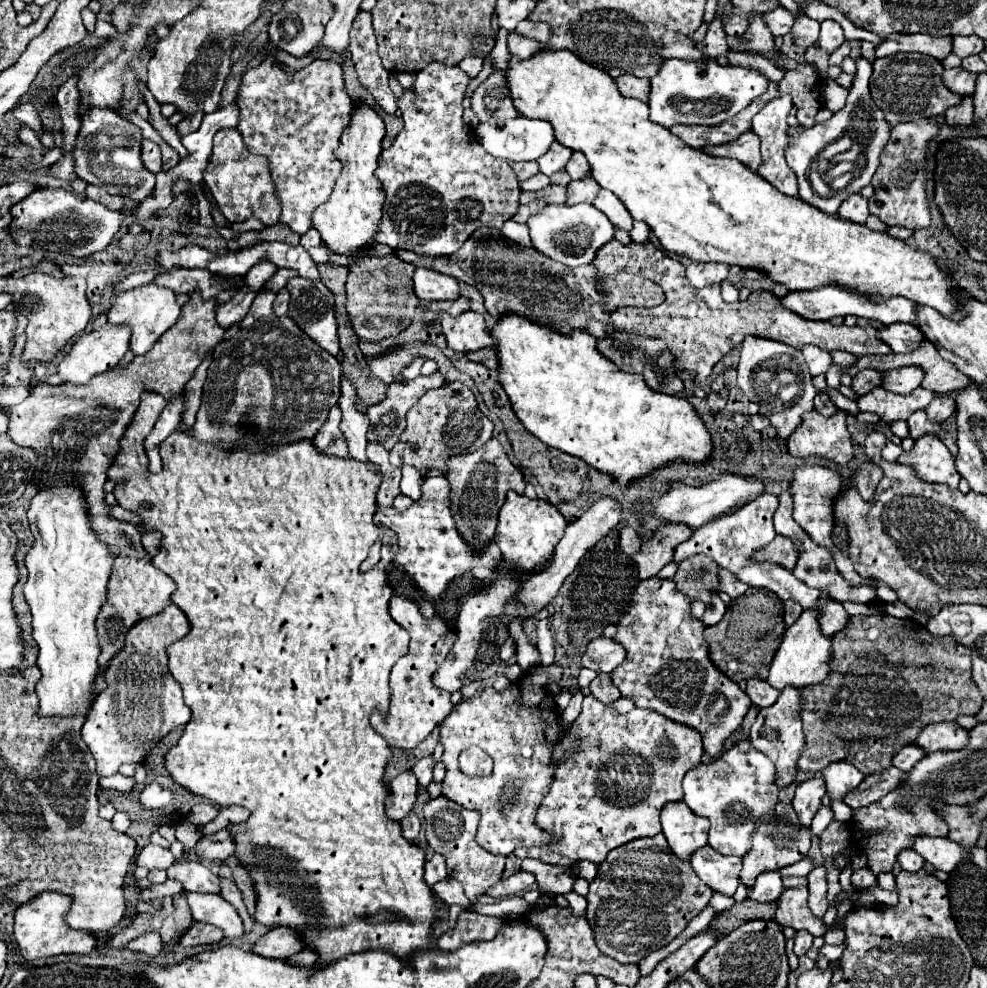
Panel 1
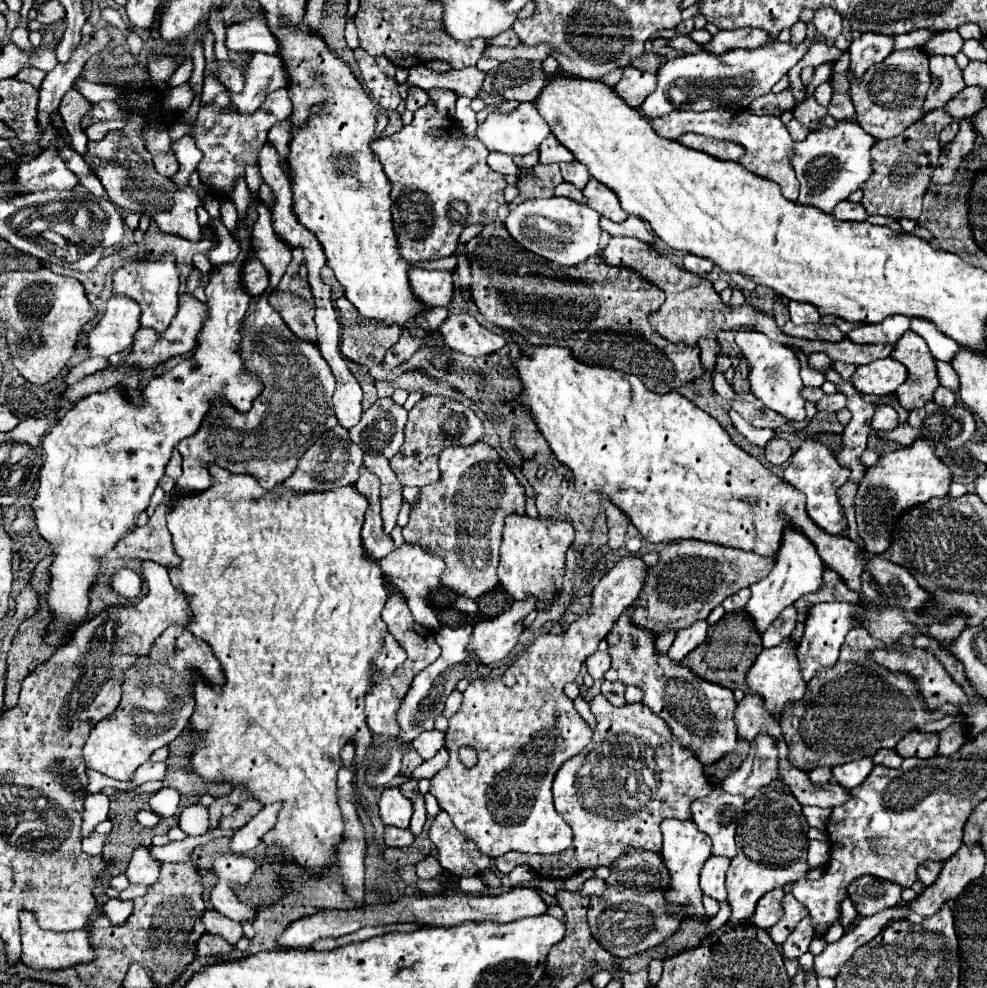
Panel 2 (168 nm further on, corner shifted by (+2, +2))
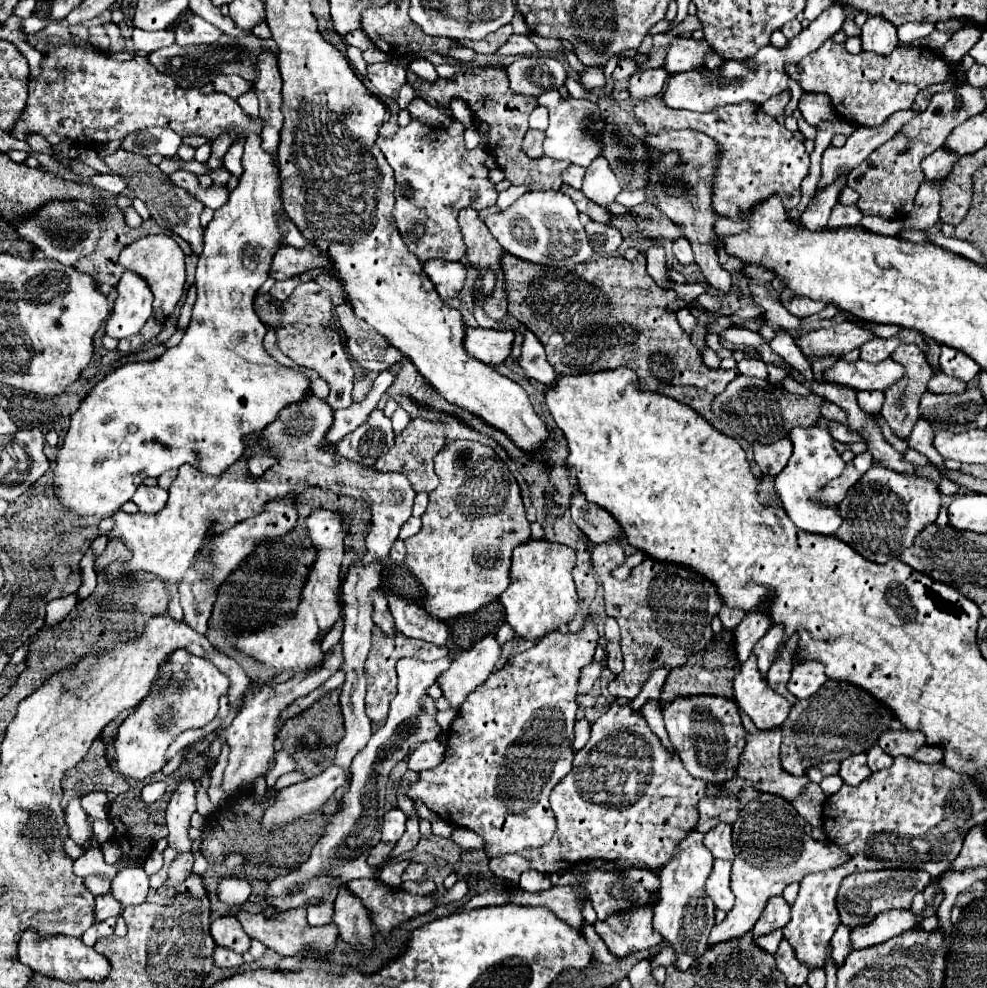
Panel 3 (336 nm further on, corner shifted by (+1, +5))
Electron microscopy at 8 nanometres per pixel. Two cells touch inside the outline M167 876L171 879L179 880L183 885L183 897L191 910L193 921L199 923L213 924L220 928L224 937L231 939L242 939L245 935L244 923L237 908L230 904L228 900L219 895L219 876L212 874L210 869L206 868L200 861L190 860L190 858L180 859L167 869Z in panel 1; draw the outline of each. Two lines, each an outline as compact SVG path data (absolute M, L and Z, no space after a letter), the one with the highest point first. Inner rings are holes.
M190 858L180 859L167 869L167 876L179 880L183 889L190 892L201 892L207 895L219 895L219 876L212 874L200 861Z
M184 890L183 897L190 907L193 921L213 924L227 938L242 939L245 935L244 923L237 908L221 895Z

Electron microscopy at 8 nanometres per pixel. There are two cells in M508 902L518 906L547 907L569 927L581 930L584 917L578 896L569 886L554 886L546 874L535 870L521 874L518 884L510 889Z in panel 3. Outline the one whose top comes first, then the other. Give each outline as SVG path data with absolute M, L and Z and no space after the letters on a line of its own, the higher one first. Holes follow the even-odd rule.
M535 870L521 874L517 885L529 893L540 893L554 886L548 875L538 873Z
M515 885L510 889L508 902L518 906L547 907L548 911L565 921L569 927L581 930L584 920L581 903L569 886L553 886L540 893L529 893Z

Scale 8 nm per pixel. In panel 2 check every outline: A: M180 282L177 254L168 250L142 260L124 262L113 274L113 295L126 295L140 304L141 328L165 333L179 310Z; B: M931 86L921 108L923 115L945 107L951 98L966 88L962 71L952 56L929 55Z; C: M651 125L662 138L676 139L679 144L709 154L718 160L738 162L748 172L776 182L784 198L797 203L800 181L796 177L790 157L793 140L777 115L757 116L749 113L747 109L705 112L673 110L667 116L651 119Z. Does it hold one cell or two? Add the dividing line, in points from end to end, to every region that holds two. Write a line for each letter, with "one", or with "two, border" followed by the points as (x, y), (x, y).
A: one
B: one
C: two, border (675, 138), (686, 132), (695, 132), (701, 135), (734, 141), (744, 151), (737, 161)

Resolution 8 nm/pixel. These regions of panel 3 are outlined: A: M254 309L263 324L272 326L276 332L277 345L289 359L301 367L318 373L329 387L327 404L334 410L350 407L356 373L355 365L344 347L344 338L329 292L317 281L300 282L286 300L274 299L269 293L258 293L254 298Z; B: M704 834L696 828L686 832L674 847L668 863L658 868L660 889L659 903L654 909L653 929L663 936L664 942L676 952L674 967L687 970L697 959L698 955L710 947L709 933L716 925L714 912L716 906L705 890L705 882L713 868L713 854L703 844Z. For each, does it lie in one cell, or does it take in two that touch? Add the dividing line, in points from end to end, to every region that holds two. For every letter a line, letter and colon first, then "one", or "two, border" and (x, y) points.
A: one
B: one

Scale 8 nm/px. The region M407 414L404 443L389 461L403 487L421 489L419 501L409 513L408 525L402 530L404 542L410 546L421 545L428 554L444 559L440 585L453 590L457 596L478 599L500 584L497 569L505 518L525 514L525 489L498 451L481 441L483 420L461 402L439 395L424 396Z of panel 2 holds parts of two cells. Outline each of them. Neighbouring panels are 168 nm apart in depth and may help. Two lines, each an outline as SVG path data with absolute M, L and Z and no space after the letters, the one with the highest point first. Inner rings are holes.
M439 395L424 396L407 414L404 443L389 461L403 487L414 486L422 489L427 484L438 481L440 452L447 447L472 445L481 441L484 433L483 420L456 399Z
M483 441L444 448L439 455L439 480L421 489L419 501L409 513L408 525L402 530L405 544L421 545L428 554L439 555L444 559L445 568L440 576L440 585L453 590L457 596L478 599L500 584L497 569L505 518L526 512L525 489L502 460L498 451Z

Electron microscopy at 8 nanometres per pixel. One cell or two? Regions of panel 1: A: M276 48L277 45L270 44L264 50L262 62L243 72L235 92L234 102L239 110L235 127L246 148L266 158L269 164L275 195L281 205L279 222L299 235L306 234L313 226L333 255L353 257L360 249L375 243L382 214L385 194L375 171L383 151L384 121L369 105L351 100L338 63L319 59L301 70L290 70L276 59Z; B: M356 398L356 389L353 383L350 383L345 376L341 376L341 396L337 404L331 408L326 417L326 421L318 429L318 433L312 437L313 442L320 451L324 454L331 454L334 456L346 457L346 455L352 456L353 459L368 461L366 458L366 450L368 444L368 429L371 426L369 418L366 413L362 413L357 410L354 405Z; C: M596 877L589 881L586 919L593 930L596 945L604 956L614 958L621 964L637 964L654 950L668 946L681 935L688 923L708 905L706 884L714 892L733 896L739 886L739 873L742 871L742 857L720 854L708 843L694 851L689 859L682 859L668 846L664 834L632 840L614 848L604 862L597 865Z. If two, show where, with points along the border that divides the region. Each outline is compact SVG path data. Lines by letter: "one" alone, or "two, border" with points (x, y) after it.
A: two, border (356, 104), (334, 151), (341, 163), (341, 171), (327, 199), (311, 214), (312, 225)
B: two, border (338, 402), (341, 412), (339, 428), (344, 436), (348, 454)
C: two, border (689, 859), (691, 868), (705, 884)

